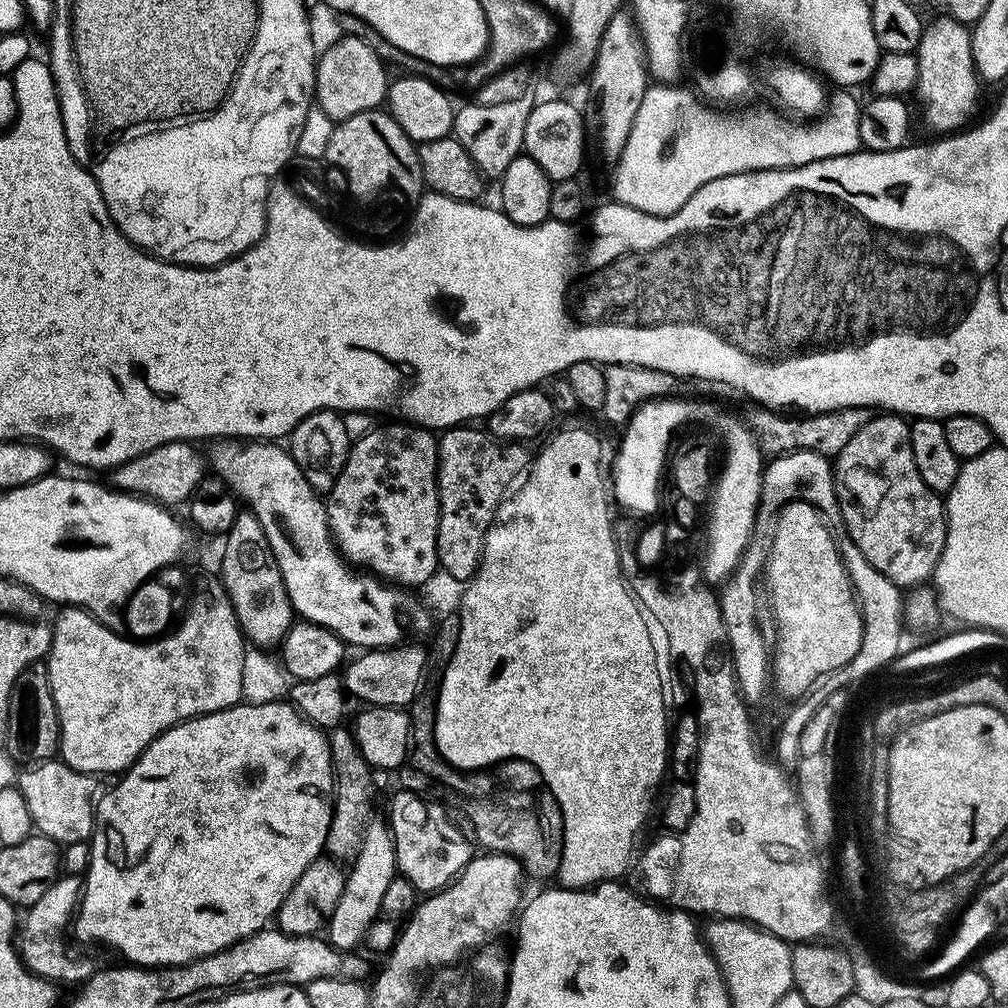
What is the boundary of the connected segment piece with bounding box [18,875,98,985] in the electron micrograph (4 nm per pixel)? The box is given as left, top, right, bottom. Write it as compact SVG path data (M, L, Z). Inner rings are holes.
M65 875L57 879L56 883L49 885L45 897L36 902L25 913L26 920L22 936L18 938L18 948L24 964L36 976L50 980L55 984L83 984L96 975L98 966L88 958L70 956L66 932L71 929L75 915L83 897L83 879L78 875Z

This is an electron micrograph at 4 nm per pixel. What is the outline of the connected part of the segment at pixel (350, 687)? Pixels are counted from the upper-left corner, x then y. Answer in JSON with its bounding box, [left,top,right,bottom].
[342,642,428,710]

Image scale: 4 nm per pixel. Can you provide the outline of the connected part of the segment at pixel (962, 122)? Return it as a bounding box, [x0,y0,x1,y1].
[914,19,982,134]

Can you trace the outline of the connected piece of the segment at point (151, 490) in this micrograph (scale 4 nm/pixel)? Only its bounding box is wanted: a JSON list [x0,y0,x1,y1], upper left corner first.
[111,440,206,510]

